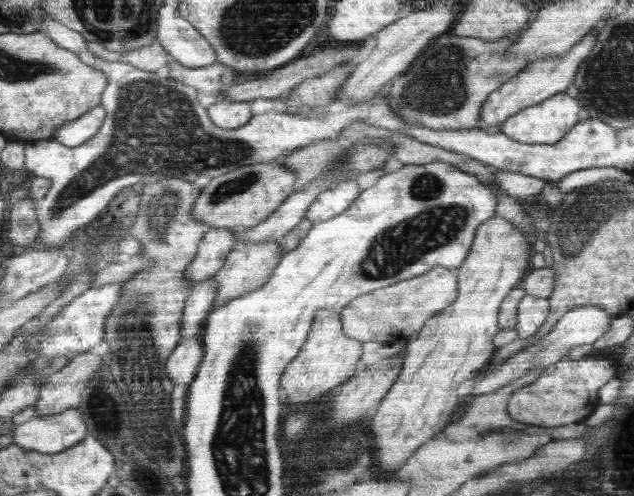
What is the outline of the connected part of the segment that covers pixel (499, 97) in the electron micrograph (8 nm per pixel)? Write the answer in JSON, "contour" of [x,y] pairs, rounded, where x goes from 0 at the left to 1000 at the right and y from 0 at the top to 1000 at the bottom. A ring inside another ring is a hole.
{"contour":[[[942,52],[915,87],[910,87],[902,103],[891,105],[885,113],[863,113],[863,117],[847,119],[828,133],[819,151],[808,155],[793,175],[782,179],[770,198],[762,218],[762,234],[757,246],[759,260],[768,264],[773,264],[774,256],[776,260],[785,260],[803,236],[826,226],[828,220],[841,212],[853,210],[856,204],[877,194],[879,188],[890,185],[894,175],[901,175],[909,163],[909,147],[913,143],[915,133],[940,95],[940,81],[945,73],[946,54]]]}

